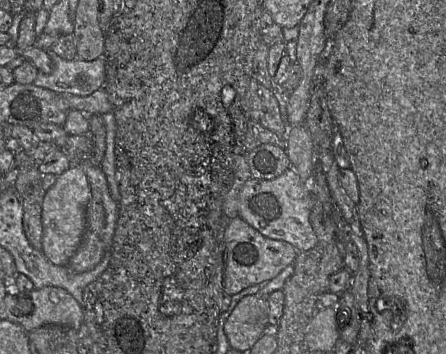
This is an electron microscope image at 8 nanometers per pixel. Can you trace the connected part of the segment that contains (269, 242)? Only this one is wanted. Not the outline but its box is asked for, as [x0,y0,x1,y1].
[223,217,298,296]

